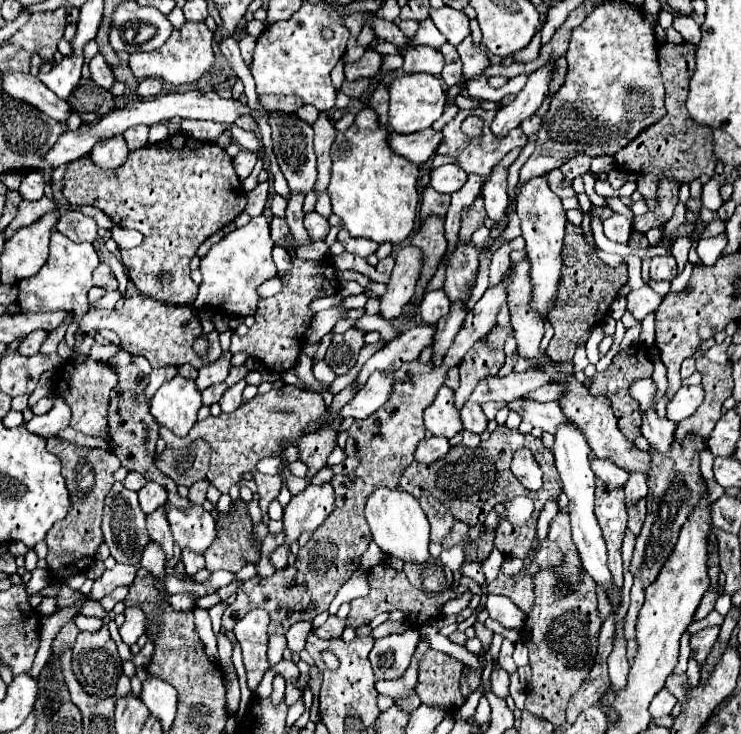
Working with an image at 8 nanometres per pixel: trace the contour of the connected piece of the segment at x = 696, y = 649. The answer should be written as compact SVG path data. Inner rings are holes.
M709 626L709 628L699 630L697 634L691 634L689 646L691 646L691 652L695 654L695 660L697 660L699 668L703 668L703 664L705 664L709 652L711 652L711 648L713 648L717 636L719 636L719 628L721 628L721 626Z

